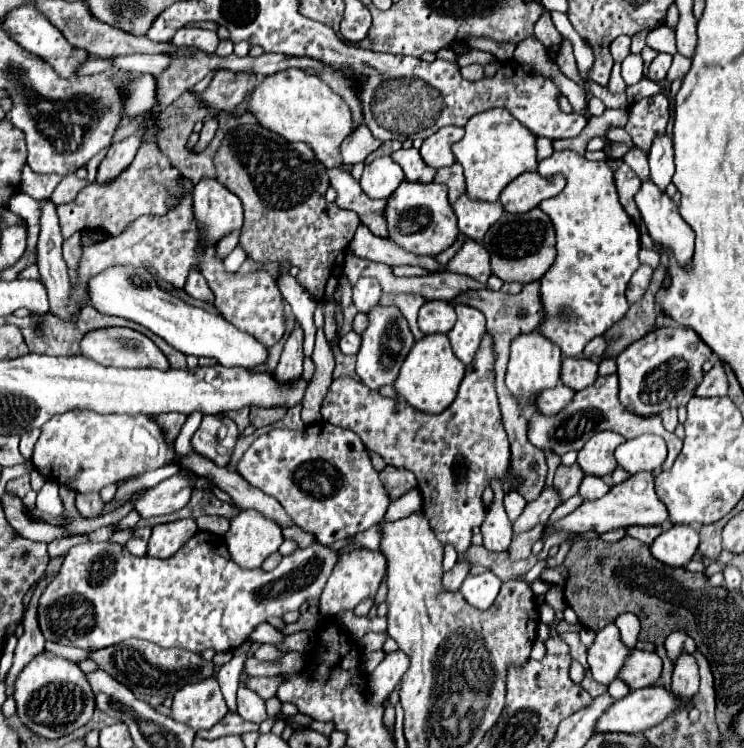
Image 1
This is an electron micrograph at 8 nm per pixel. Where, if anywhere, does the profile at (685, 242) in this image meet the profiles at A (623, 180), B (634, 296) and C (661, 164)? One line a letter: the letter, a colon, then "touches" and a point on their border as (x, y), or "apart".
A: touches (636, 203)
B: apart
C: touches (656, 186)

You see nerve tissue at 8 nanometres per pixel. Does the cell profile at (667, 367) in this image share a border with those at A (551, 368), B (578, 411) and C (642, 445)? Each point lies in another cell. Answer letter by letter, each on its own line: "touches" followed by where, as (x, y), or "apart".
A: apart
B: touches (625, 407)
C: apart

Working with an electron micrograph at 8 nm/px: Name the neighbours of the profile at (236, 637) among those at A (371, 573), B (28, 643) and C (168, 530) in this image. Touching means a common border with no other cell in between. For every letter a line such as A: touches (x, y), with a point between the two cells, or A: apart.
A: touches (328, 577)
B: touches (38, 608)
C: touches (175, 551)

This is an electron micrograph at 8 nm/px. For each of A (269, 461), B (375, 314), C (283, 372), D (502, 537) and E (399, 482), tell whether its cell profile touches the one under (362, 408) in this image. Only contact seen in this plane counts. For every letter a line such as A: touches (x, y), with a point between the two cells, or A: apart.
A: touches (348, 429)
B: touches (366, 384)
C: apart
D: touches (499, 484)
E: touches (406, 469)

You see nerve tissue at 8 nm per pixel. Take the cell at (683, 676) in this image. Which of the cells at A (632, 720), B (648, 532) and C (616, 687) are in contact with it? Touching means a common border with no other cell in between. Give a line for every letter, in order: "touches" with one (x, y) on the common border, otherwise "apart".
A: touches (680, 694)
B: apart
C: apart

